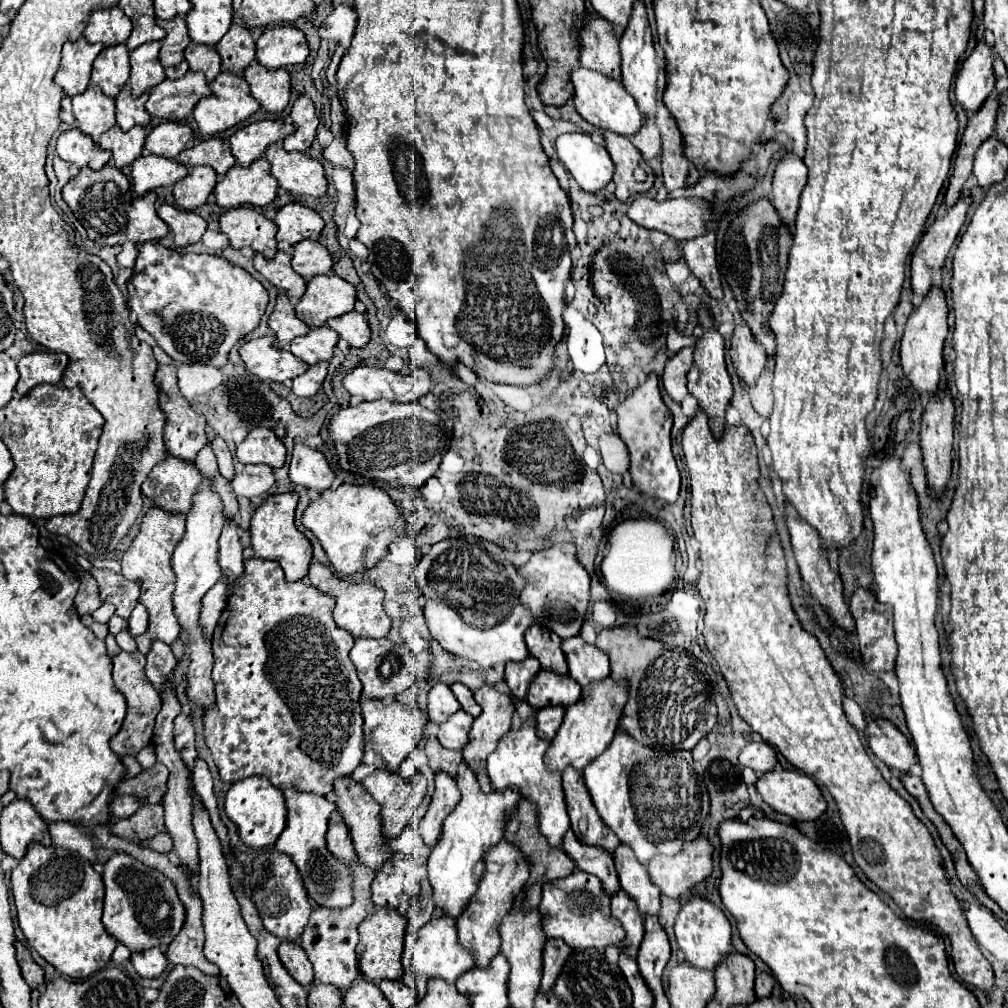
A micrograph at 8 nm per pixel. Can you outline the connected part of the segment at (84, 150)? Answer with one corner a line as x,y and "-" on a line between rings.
78,128
68,130
58,136
56,152
70,164
90,166
92,170
100,170
104,164
110,162
110,152
102,150
90,136
84,136

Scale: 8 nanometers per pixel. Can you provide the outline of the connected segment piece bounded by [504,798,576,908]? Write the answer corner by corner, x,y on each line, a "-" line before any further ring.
522,798
520,804
518,804
518,812
514,814
514,818
506,824
506,832
504,832
504,838
512,844
516,844
522,854
530,860
532,868
530,868
530,880
526,882
524,886
524,892
526,892
526,908
536,908
538,902
540,902
540,892
542,892
542,882
548,882
548,880
554,880
554,878
560,878
562,876
562,866
564,866
564,876
570,876
574,870
576,870
576,862
570,860
570,856
562,850
562,848
554,848
548,844
548,840
542,836
542,832
538,830
538,810
536,810
536,804

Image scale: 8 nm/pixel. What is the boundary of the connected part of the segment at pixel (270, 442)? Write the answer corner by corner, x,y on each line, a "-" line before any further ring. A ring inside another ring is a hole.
254,428
236,446
236,456
242,464
268,464
280,468
286,460
286,448
268,428

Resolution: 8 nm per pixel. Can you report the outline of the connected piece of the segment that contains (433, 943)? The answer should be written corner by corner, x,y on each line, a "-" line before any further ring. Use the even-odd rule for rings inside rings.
436,914
428,924
424,924
418,932
416,944
414,944
414,970
418,974
424,974
428,978
442,978
448,984
454,984
460,974
464,974
468,968
474,966
472,952
464,946
460,946
456,936
456,920
448,914

